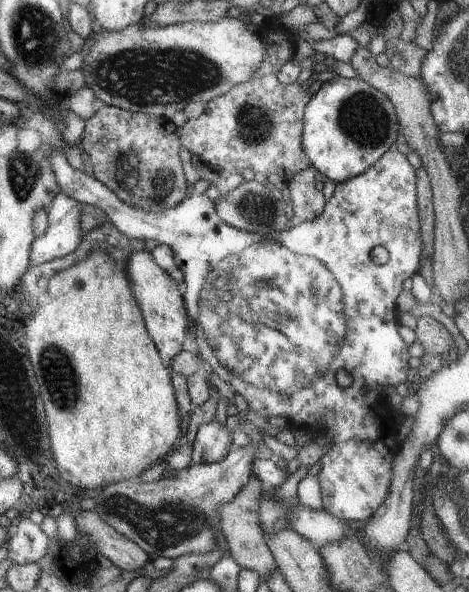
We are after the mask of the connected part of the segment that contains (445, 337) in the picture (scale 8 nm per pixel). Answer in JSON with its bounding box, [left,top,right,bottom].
[414,316,452,356]

